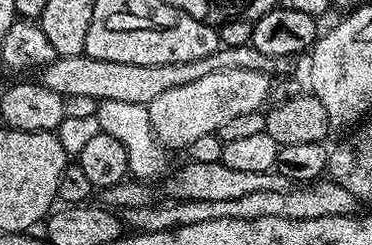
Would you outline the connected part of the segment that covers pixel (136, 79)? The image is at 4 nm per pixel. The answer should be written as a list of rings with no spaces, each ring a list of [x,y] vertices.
[[[250,43],[242,47],[221,47],[202,59],[190,59],[190,63],[162,63],[161,65],[139,65],[138,63],[110,63],[106,59],[93,57],[57,57],[49,65],[39,70],[39,84],[59,97],[86,95],[93,103],[101,101],[117,101],[118,103],[138,103],[145,107],[151,101],[158,99],[166,91],[174,87],[183,87],[186,83],[194,83],[202,79],[202,75],[210,75],[214,71],[227,69],[245,69],[255,73],[269,75],[284,75],[289,71],[289,58],[262,55]]]

